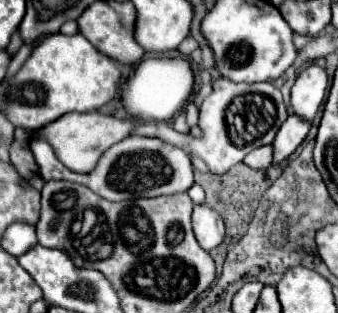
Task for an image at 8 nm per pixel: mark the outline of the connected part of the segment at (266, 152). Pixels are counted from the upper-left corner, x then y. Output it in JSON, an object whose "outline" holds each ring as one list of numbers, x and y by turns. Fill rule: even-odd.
{"outline":[[263,146,263,148,257,148,255,152,247,154,243,162,255,170,263,170,263,168,271,166,271,154,273,154,271,146]]}

